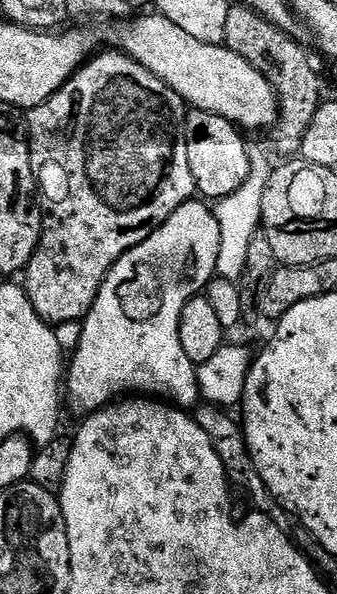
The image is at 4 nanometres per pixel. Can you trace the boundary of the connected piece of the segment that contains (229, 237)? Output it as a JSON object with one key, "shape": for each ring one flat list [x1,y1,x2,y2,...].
{"shape":[[254,141,248,144,247,154,249,155,250,173,246,177,245,183,233,195,218,198,212,208,218,226,221,227,221,250,218,251,216,272,220,278,234,283,240,282,243,278,248,255,256,242,254,241,255,237,258,238,262,226,262,200,269,179,275,170,274,166,269,163,266,151]]}

